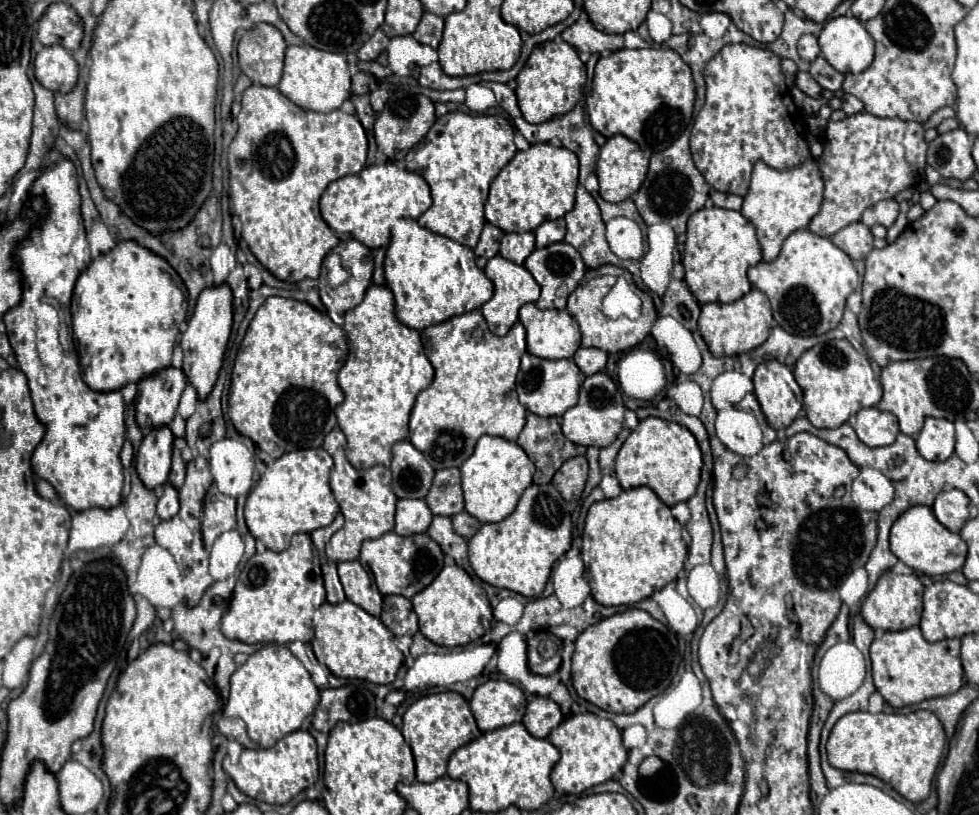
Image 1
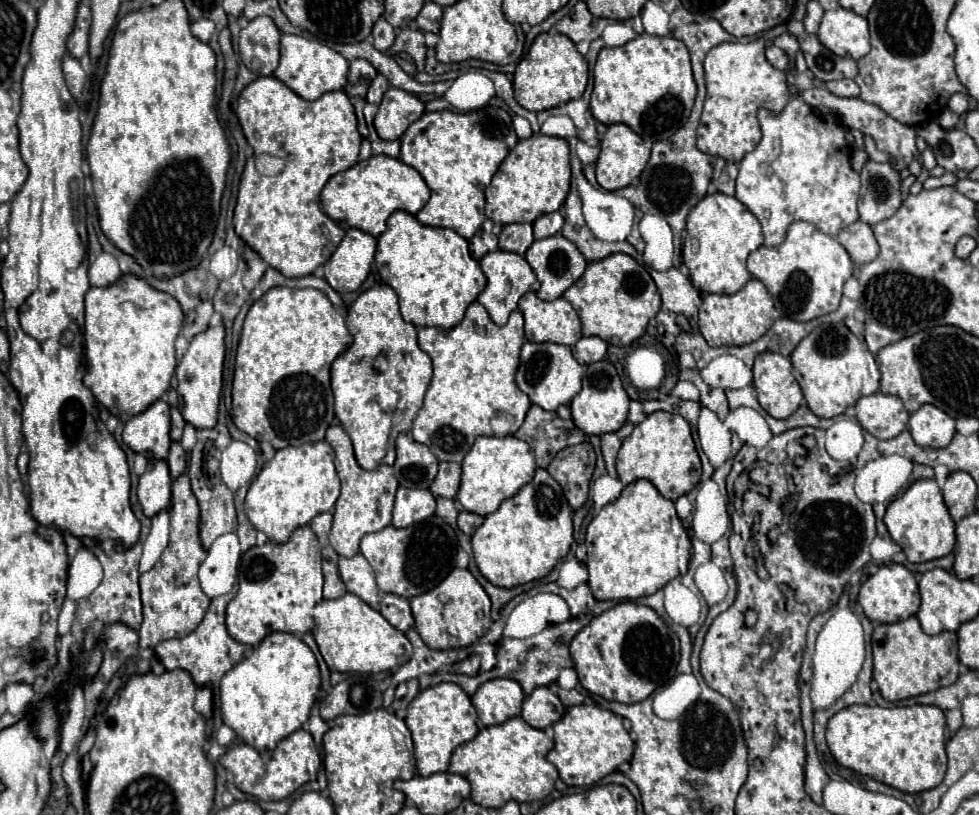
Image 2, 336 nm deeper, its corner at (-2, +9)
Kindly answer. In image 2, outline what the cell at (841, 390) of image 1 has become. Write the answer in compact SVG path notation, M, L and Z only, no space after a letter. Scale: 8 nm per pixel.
M844 323L816 327L796 345L790 359L806 405L818 417L838 417L848 407L854 407L860 397L872 395L880 387L880 371L875 356L867 348L865 341L856 337L848 327L844 327Z

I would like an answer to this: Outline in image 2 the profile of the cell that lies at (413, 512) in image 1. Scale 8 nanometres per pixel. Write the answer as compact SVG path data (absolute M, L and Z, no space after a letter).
M398 487L394 503L394 527L408 527L422 519L432 517L436 511L436 499L428 489Z

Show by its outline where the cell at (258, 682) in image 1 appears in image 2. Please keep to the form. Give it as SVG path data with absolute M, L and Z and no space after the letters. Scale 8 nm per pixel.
M270 633L250 657L222 677L222 721L250 747L258 751L276 749L280 739L286 739L308 721L318 691L320 669L310 647L292 633Z

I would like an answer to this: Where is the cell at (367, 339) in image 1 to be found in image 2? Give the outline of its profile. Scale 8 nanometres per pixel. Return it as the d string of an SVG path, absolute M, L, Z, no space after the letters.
M378 285L378 287L364 291L352 303L346 323L348 323L350 335L354 337L354 343L350 345L348 351L336 357L330 369L334 411L352 439L354 455L360 467L376 469L382 463L392 465L396 457L394 453L396 435L410 431L412 421L422 407L424 393L432 379L432 361L424 351L420 351L418 341L416 341L416 327L402 319L400 309L398 309L398 295L388 285Z

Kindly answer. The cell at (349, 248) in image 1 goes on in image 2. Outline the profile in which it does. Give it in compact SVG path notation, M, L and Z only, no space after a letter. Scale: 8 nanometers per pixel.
M348 229L324 265L324 279L338 293L356 291L370 273L376 253L376 239L360 229Z

